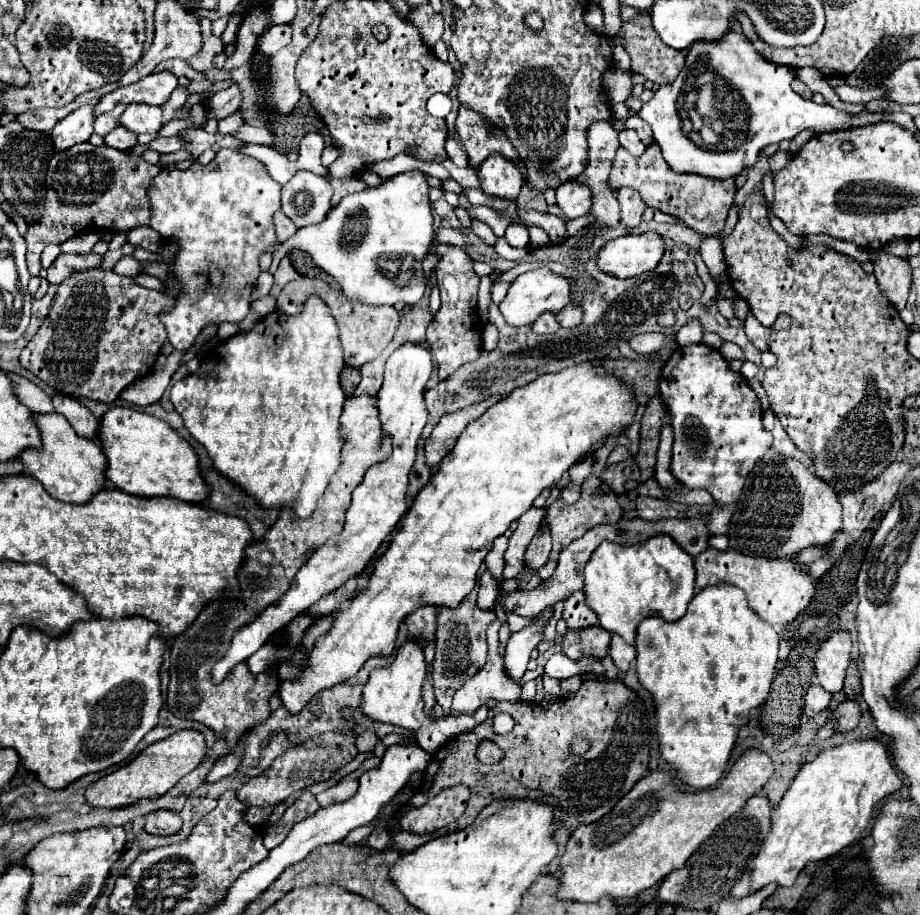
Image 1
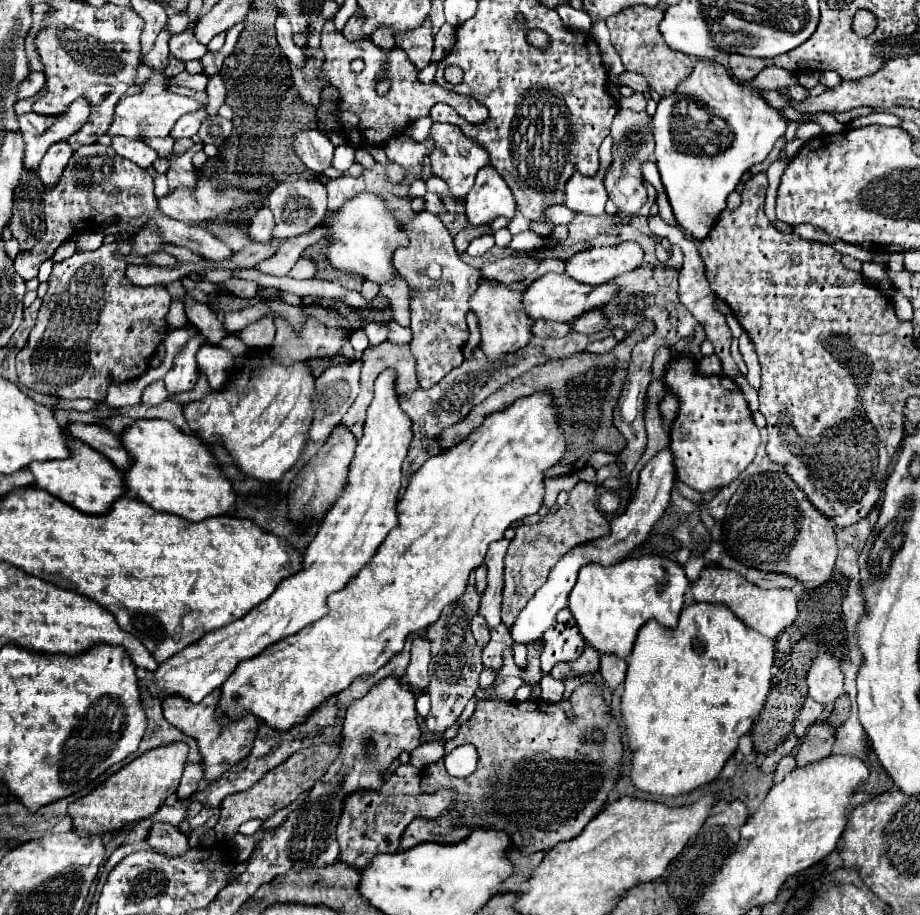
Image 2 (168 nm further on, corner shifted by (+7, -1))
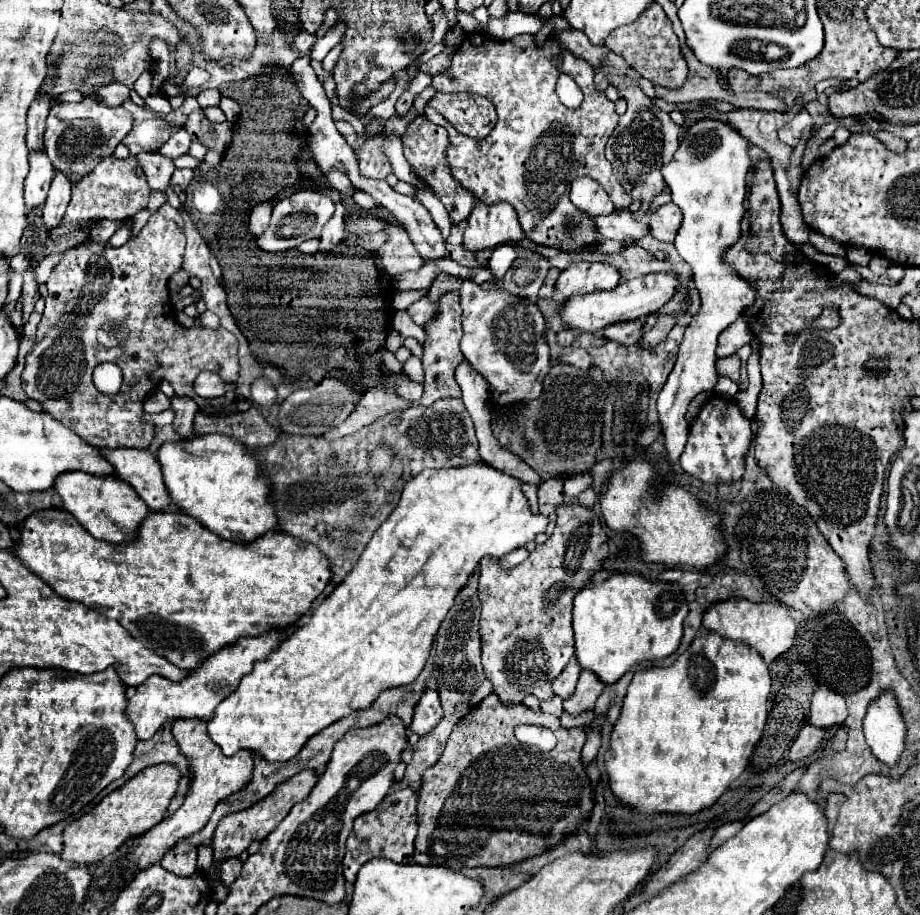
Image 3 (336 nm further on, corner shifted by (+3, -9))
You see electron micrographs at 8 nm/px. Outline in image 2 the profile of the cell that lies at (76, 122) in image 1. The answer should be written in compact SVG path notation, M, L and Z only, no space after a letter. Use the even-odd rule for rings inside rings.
M66 141L50 147L46 157L42 159L42 167L38 169L38 177L42 179L46 189L54 189L58 185L62 171L66 169L70 157L72 157L72 151L70 151L70 145Z

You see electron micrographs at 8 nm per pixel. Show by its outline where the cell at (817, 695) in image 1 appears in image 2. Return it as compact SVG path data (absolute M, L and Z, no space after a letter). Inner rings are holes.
M806 697L804 709L800 711L800 717L798 717L796 723L794 723L794 735L796 735L798 739L804 737L804 735L806 735L806 729L820 719L820 713L822 713L822 711L824 711L824 707L822 707L820 703L814 703L814 699Z

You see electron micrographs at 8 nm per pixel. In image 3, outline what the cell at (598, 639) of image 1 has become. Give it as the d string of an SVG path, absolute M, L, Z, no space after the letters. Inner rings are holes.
M588 669L582 671L574 695L570 695L570 699L564 699L564 709L570 715L578 715L578 713L582 713L586 709L592 709L596 699L604 691L604 687L606 685L602 681L598 681L598 677L592 671L588 671Z

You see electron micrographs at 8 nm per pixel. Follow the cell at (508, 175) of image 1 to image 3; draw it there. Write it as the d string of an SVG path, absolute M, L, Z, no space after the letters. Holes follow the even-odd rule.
M476 203L464 231L464 247L468 251L492 249L504 243L516 243L522 237L524 233L518 215L514 215L514 207L508 203L494 203L494 207Z

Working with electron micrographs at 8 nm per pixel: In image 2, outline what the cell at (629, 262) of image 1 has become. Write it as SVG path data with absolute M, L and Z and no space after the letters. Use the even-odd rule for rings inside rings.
M620 243L614 247L592 247L572 255L566 261L566 275L578 283L602 285L642 263L644 251L636 243Z

